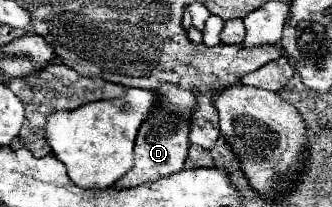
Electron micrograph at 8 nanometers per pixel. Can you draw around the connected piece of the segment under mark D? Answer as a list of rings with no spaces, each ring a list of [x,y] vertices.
[[[163,82],[155,94],[157,102],[151,108],[149,116],[145,118],[145,122],[141,124],[135,140],[135,164],[123,178],[115,182],[115,188],[133,188],[145,182],[155,182],[163,176],[179,172],[187,160],[189,130],[191,130],[193,112],[197,108],[199,90],[185,90],[181,86],[171,86]]]

